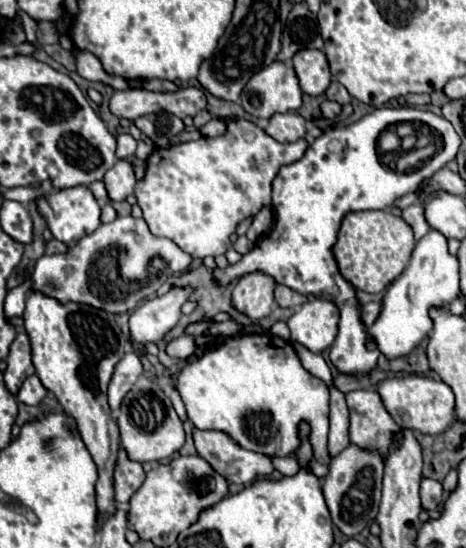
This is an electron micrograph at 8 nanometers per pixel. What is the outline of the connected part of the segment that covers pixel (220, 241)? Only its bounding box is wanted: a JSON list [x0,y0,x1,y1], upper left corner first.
[136,118,308,258]

